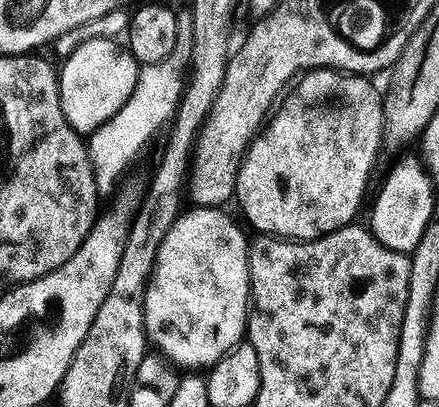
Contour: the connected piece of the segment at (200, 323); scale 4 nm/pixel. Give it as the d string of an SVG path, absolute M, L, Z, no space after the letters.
M190 207L179 215L160 243L150 282L146 284L144 319L147 338L168 362L178 367L188 365L192 371L214 366L243 340L251 308L248 237L242 234L241 224L238 226L222 212L226 211L218 207Z

